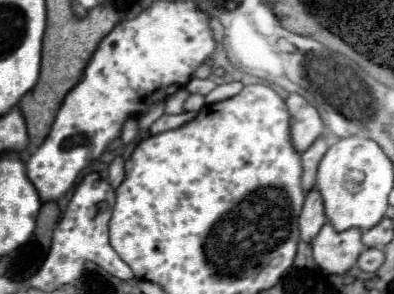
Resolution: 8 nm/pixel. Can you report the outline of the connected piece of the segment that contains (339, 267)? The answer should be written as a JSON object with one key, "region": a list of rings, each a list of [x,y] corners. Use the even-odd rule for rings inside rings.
{"region":[[[324,224],[312,240],[316,264],[328,274],[346,274],[366,248],[362,244],[362,232],[358,228],[336,232],[330,224]]]}

